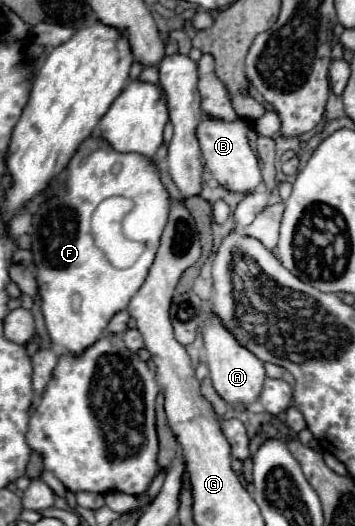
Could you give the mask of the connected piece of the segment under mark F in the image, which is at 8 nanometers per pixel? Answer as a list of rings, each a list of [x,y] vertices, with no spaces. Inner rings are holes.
[[[95,135],[79,145],[67,167],[49,183],[45,193],[49,199],[33,213],[31,233],[41,311],[51,341],[63,345],[69,353],[83,353],[87,345],[93,345],[105,333],[109,319],[117,311],[123,311],[143,285],[169,219],[171,197],[161,183],[161,171],[153,159],[139,153],[119,153],[103,137]],[[115,163],[121,163],[117,175],[113,175]],[[111,195],[123,195],[135,201],[135,209],[123,221],[123,233],[131,239],[145,241],[143,255],[127,269],[113,267],[91,237],[91,215]]]

